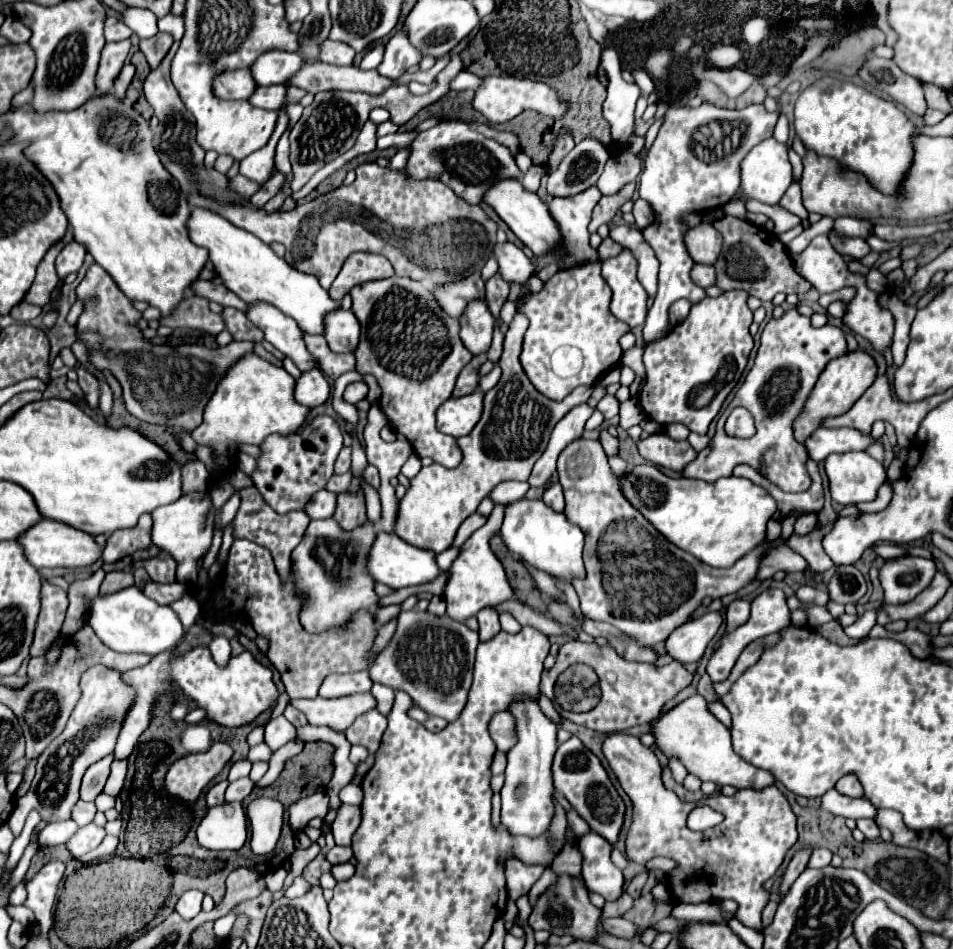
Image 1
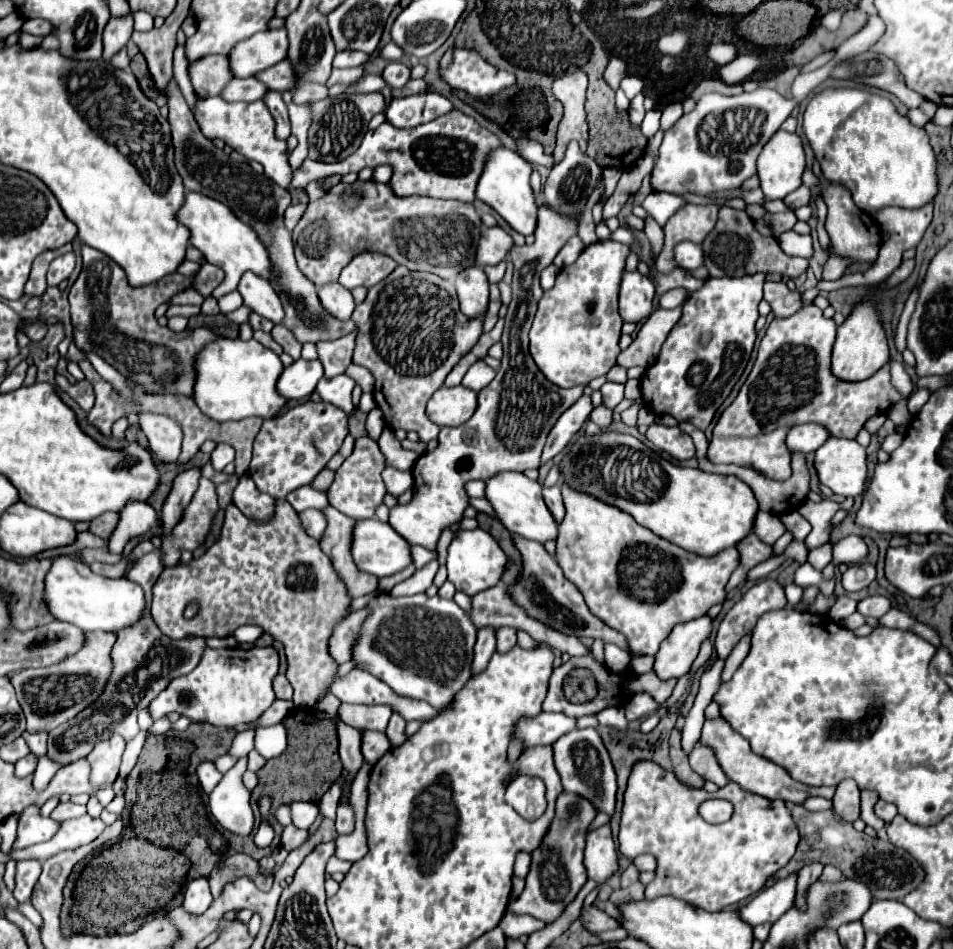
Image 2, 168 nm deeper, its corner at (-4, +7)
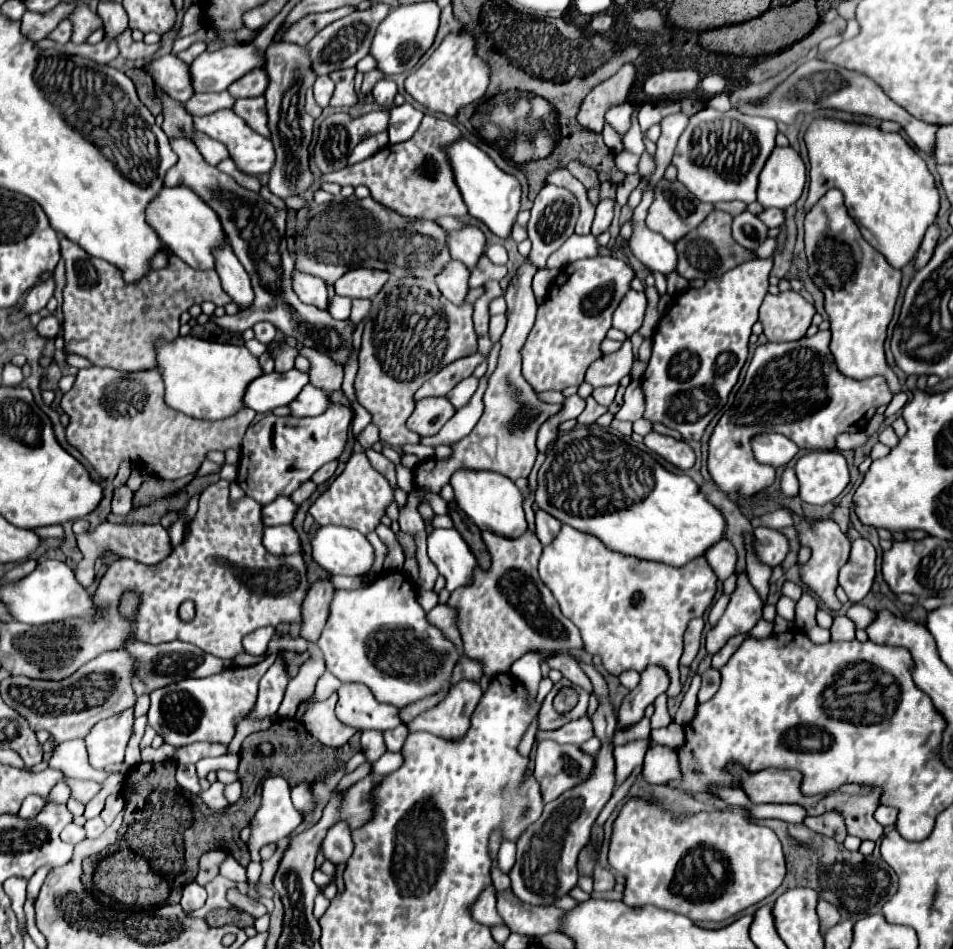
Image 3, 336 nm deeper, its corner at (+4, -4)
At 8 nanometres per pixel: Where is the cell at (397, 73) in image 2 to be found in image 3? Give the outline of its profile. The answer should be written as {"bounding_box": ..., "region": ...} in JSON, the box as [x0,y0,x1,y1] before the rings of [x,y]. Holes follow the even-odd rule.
{"bounding_box":[372,80,396,108],"region":[[[380,80],[376,86],[374,86],[374,90],[372,90],[372,94],[374,94],[374,100],[376,100],[376,104],[380,104],[380,106],[384,106],[384,108],[388,108],[388,106],[392,106],[394,104],[394,96],[396,96],[396,82],[392,82],[392,80]]]}

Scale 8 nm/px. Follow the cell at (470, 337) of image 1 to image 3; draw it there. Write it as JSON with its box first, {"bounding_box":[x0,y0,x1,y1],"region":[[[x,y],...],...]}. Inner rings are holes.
{"bounding_box":[434,260,470,304],"region":[[[450,260],[440,270],[440,274],[436,274],[434,280],[442,296],[446,296],[454,304],[462,304],[464,296],[468,294],[468,278],[470,278],[470,270],[462,262]]]}

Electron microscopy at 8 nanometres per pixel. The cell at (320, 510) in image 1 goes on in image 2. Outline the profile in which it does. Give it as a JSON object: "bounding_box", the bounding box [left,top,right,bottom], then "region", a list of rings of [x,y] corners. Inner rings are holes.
{"bounding_box":[286,485,330,513],"region":[[[312,485],[300,487],[300,489],[292,491],[292,493],[286,497],[286,501],[288,501],[298,513],[302,513],[302,511],[306,511],[306,509],[324,509],[324,507],[330,505],[326,493],[324,493],[324,491],[316,491]]]}

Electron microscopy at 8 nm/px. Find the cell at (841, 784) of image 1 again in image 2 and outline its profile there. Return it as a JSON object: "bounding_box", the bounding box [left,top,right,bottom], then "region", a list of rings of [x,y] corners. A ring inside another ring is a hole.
{"bounding_box":[834,779,860,821],"region":[[[852,779],[842,781],[836,787],[836,795],[834,795],[834,811],[846,819],[846,821],[854,821],[860,817],[860,789]]]}

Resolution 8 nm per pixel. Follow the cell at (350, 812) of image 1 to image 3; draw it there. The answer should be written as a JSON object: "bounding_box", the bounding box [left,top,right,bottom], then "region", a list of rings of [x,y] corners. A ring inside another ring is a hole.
{"bounding_box":[320,820,354,864],"region":[[[344,820],[334,822],[328,828],[328,834],[320,844],[320,852],[332,864],[344,864],[352,856],[352,848],[354,848],[352,830],[350,830],[348,822],[344,822]]]}

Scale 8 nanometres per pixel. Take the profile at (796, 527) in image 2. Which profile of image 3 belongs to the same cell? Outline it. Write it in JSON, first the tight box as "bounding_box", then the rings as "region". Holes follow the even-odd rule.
{"bounding_box":[752,526,788,568],"region":[[[762,526],[756,528],[752,546],[754,546],[758,560],[770,568],[778,566],[788,554],[788,540],[772,528],[762,528]]]}

